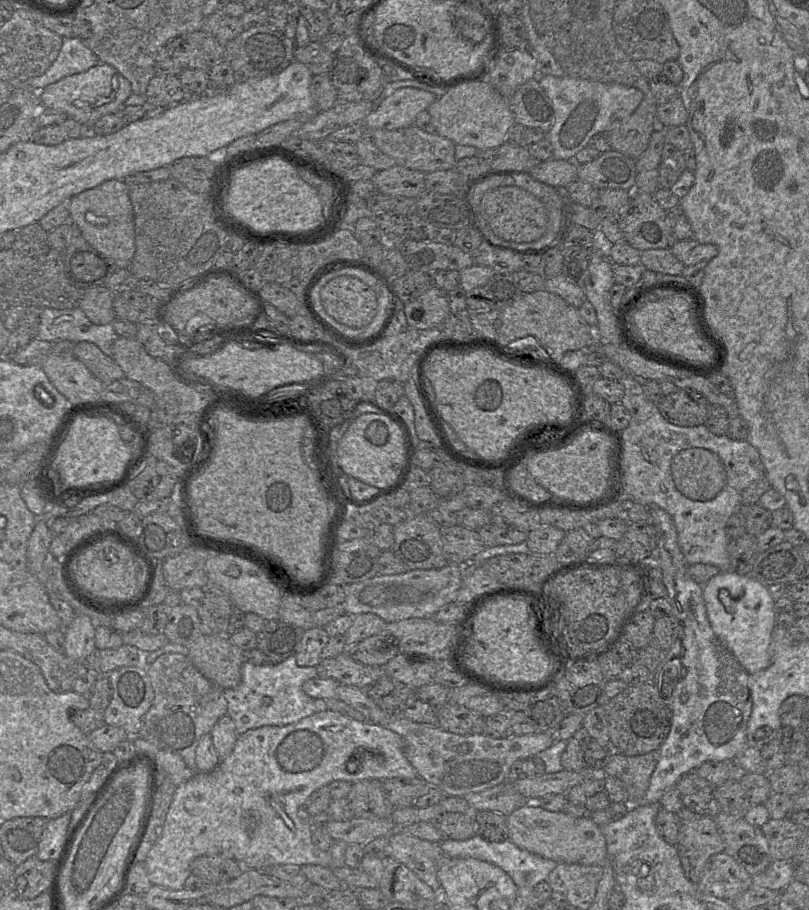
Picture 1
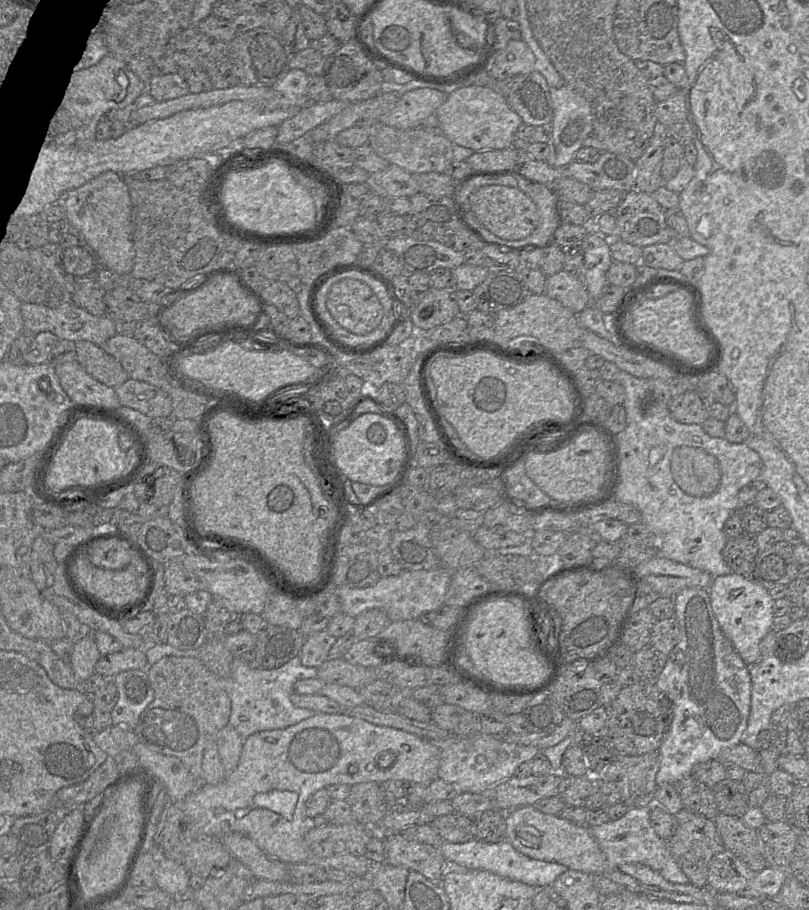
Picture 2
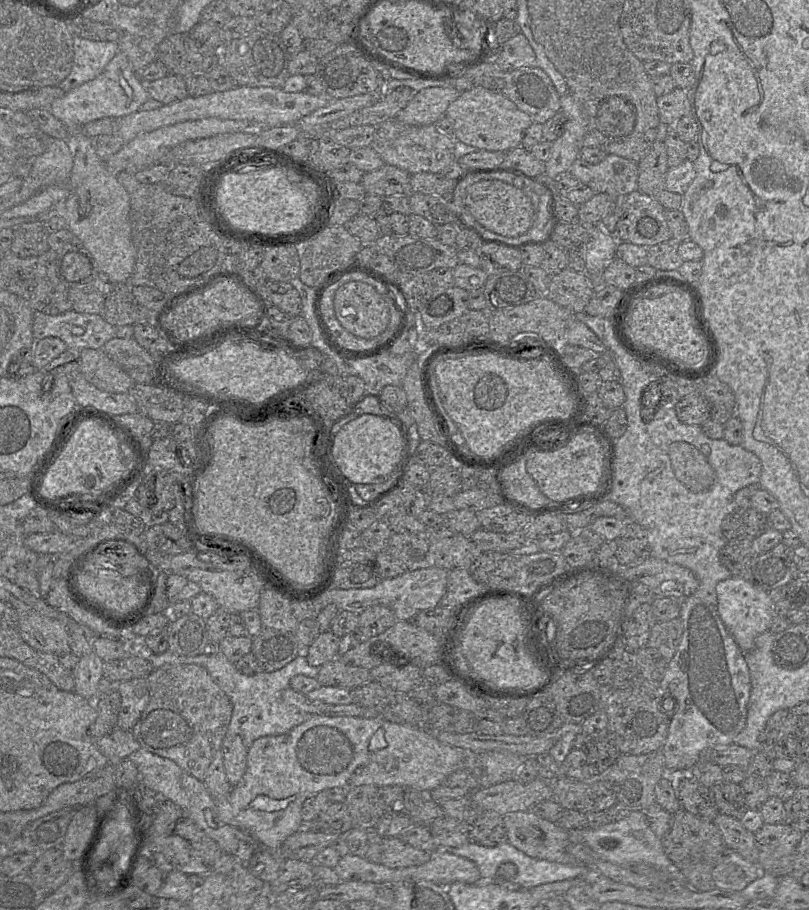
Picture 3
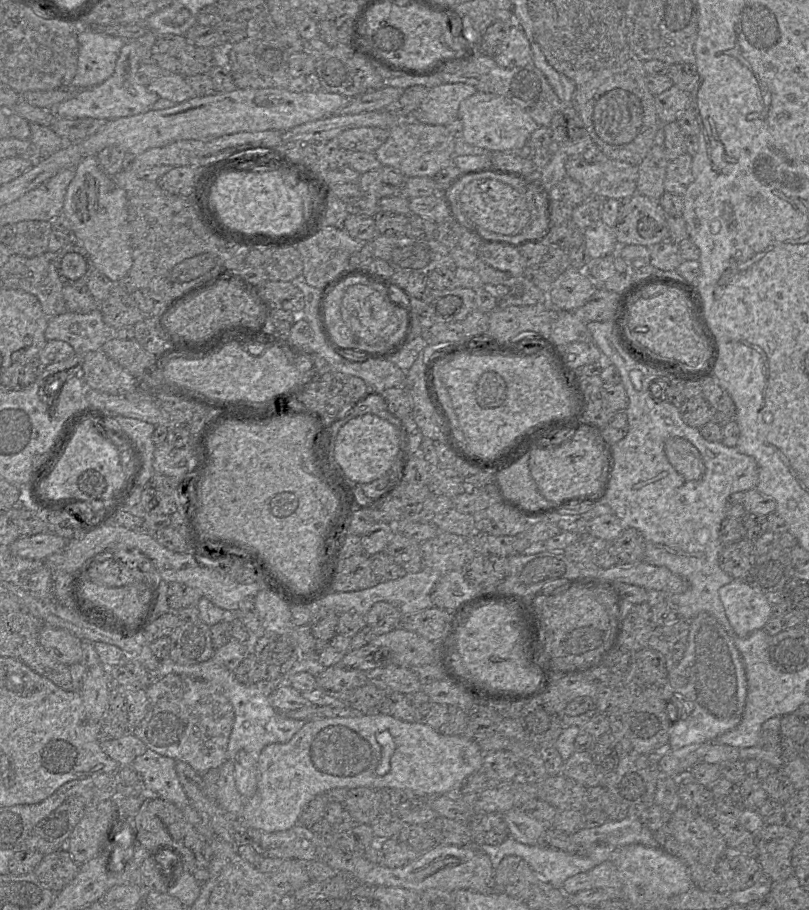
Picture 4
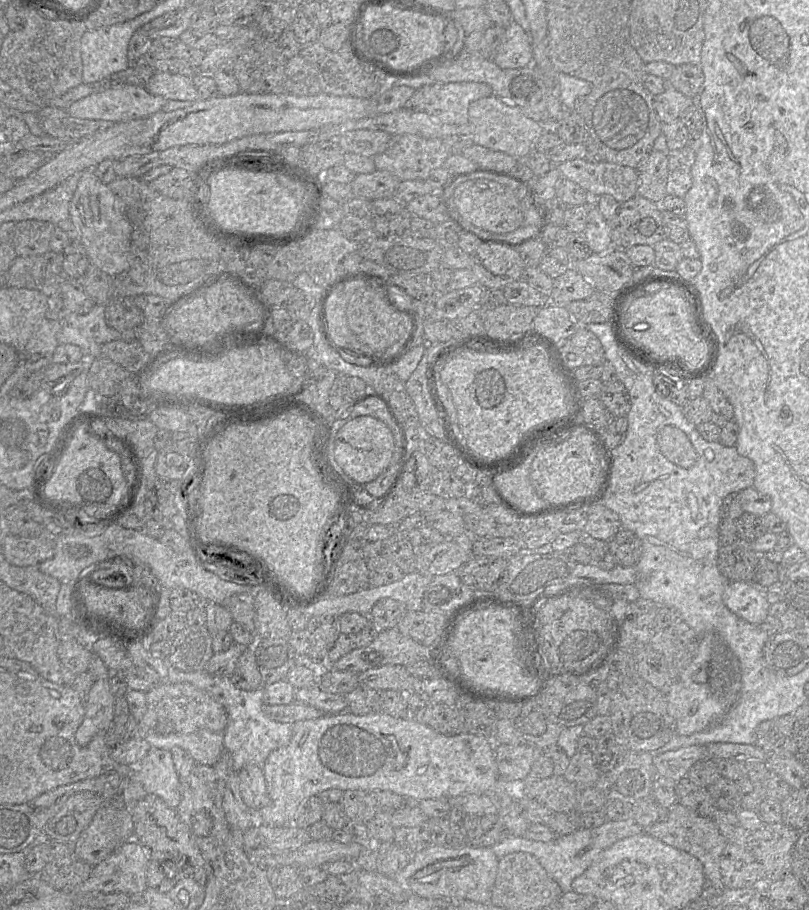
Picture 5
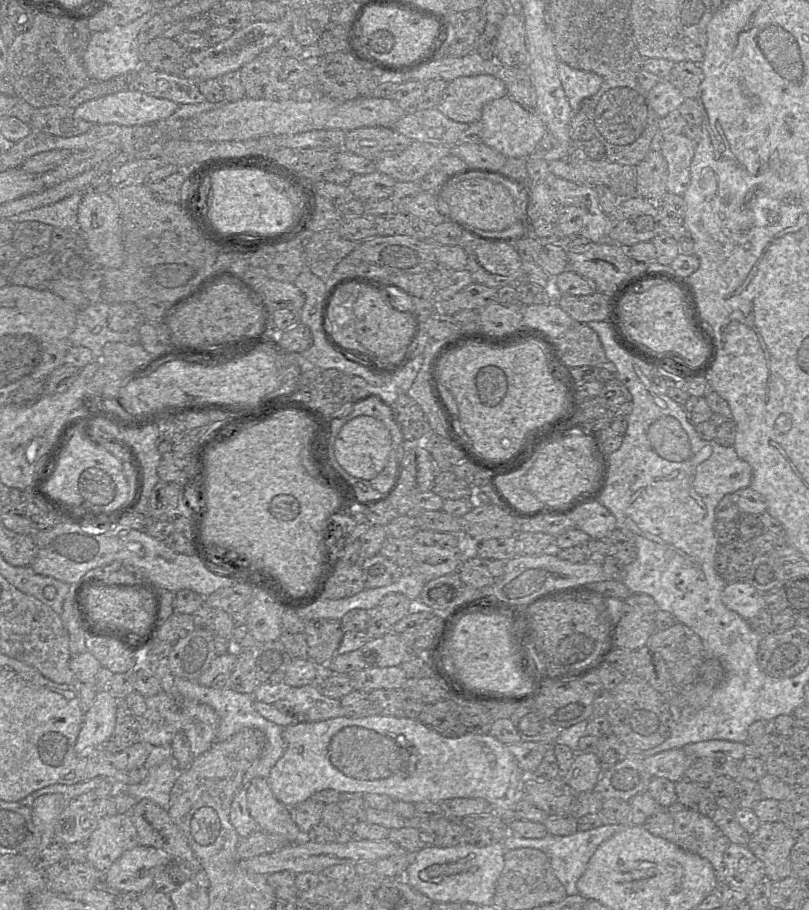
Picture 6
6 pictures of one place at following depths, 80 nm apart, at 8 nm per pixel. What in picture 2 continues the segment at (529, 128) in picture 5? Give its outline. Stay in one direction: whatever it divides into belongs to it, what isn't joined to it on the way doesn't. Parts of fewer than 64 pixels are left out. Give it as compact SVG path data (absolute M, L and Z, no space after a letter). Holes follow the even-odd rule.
M461 85L452 89L444 89L444 91L447 93L447 98L437 108L435 114L441 125L441 132L453 145L474 151L512 147L513 136L522 124L522 120L499 92L479 85Z

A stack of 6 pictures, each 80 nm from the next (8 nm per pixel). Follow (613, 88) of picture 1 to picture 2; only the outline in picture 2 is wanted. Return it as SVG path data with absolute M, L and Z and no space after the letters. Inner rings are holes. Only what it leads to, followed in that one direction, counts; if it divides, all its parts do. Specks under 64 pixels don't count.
M567 85L550 88L553 107L552 135L548 142L549 156L546 162L558 169L566 168L574 159L576 152L583 147L584 140L593 132L594 110L592 105Z

